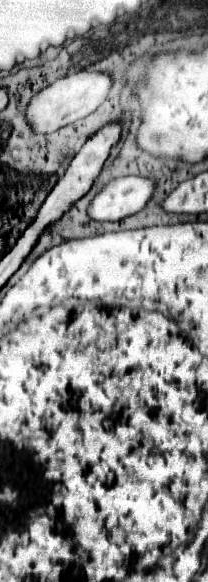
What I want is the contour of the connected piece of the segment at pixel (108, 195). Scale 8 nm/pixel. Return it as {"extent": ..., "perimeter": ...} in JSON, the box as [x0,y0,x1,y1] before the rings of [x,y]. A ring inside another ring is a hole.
{"extent":[87,176,155,222],"perimeter":[[[125,176],[107,182],[91,200],[87,214],[97,222],[121,220],[147,206],[155,190],[151,178]]]}

